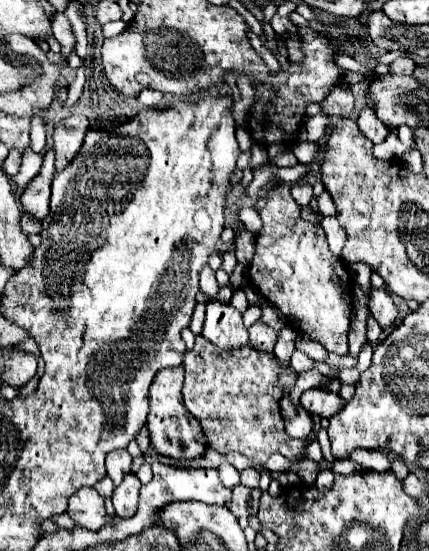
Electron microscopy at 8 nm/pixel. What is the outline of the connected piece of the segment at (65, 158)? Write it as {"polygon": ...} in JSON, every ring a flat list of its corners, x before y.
{"polygon":[[70,116,56,124,54,128,56,170,64,170,78,156,88,128,90,120,86,116]]}

